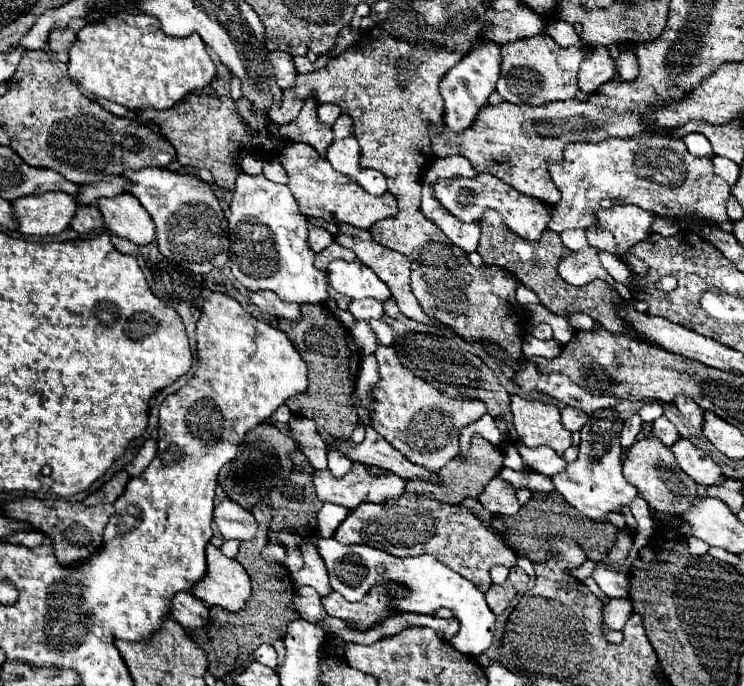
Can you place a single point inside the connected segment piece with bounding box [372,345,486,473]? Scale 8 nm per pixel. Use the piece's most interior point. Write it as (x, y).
(415, 418)

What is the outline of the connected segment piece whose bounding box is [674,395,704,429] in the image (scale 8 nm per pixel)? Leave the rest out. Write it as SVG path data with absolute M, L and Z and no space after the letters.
M680 395L680 397L676 397L674 403L676 403L676 407L680 409L680 413L686 417L686 421L688 421L694 429L702 429L702 423L704 423L702 415L704 415L704 411L702 411L690 397Z

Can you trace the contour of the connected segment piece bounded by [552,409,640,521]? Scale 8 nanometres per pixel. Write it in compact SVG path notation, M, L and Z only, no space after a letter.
M598 409L596 413L592 413L588 423L580 431L582 441L578 445L578 459L570 463L562 473L556 473L552 477L556 491L560 491L574 509L594 521L608 519L610 513L622 511L622 507L630 507L630 503L640 497L640 493L622 475L620 431L622 419L614 409Z

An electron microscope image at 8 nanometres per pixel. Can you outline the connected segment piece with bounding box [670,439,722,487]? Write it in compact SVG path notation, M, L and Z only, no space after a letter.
M680 439L672 447L676 461L684 473L688 473L698 485L714 485L722 479L722 469L712 461L712 457L696 447L690 439Z

